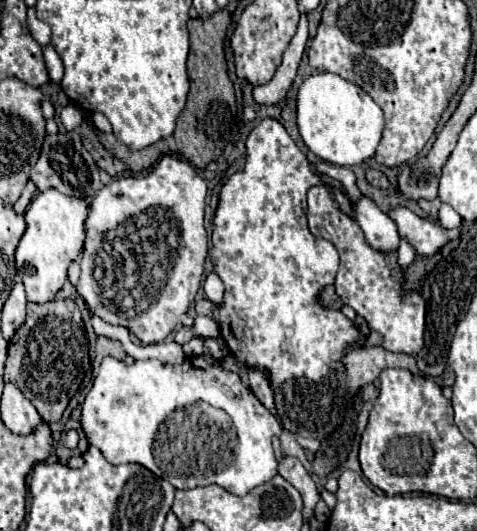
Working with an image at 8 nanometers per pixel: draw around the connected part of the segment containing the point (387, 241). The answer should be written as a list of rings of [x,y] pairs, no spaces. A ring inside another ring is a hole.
[[[361,194],[357,200],[349,198],[349,204],[353,208],[355,222],[373,248],[381,252],[393,252],[399,248],[399,234],[393,220],[385,212],[381,212],[369,196]]]

